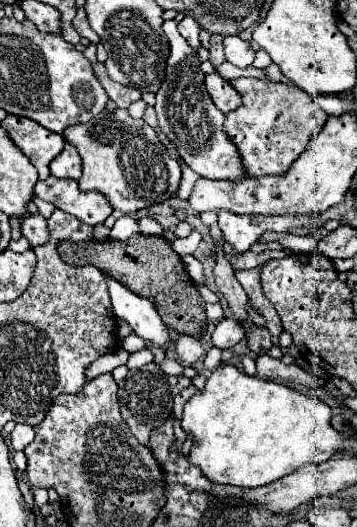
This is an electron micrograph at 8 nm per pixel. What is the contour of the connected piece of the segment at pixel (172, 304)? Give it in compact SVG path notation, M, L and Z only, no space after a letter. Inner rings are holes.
M136 233L128 241L112 241L112 239L88 241L88 243L64 241L60 243L58 251L68 265L94 265L100 271L124 283L140 297L148 297L150 301L154 301L166 327L202 339L206 325L206 311L204 311L206 301L200 297L196 285L186 273L180 255L172 249L170 241L166 241L164 237Z

